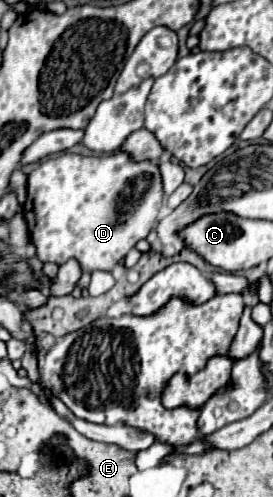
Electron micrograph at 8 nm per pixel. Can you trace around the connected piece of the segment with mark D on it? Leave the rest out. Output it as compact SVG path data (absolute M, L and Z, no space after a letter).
M116 151L112 155L106 155L106 157L84 157L84 155L72 155L72 153L64 153L60 157L52 157L52 159L44 159L38 163L38 167L28 175L28 197L26 197L26 203L24 203L24 217L26 217L26 223L28 223L28 229L30 229L30 239L32 243L36 245L36 255L40 257L42 263L56 263L56 265L62 265L66 263L68 259L76 259L82 267L82 271L94 271L94 269L102 269L102 271L112 271L118 263L118 259L126 257L126 253L140 241L140 239L146 239L146 235L150 233L150 229L156 225L156 217L160 213L160 207L162 207L162 201L164 201L164 191L162 191L162 175L158 171L158 165L152 163L152 161L132 161L130 155L126 155L124 151Z

